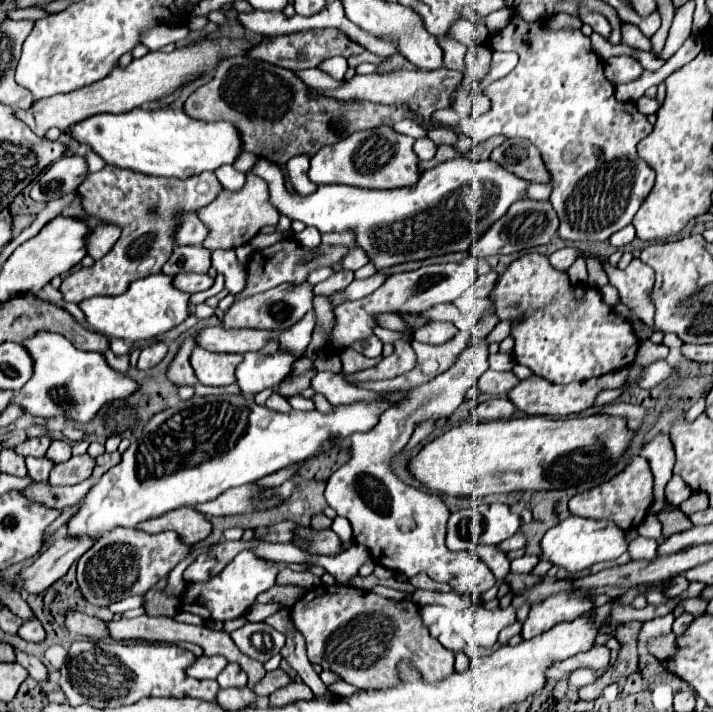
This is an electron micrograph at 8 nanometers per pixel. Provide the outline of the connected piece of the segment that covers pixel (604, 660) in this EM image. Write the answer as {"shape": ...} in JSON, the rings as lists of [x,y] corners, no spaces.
{"shape":[[[601,645],[597,649],[591,649],[591,651],[585,651],[585,653],[577,653],[575,657],[565,659],[555,667],[559,667],[565,673],[571,673],[571,671],[581,669],[581,667],[593,667],[597,671],[605,671],[609,667],[609,657],[611,657],[611,651],[605,645]]]}

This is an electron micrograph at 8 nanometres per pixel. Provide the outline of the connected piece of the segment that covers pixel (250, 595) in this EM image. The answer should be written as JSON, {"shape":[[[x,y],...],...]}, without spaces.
{"shape":[[[245,549],[235,557],[235,561],[231,561],[231,565],[227,565],[227,569],[223,569],[223,573],[219,573],[219,577],[213,577],[211,581],[205,583],[191,583],[181,599],[181,609],[189,613],[197,613],[203,619],[215,617],[219,621],[229,621],[243,617],[249,611],[249,607],[255,603],[257,595],[275,585],[275,577],[281,565],[283,565],[281,561],[271,561],[259,557],[251,549]]]}

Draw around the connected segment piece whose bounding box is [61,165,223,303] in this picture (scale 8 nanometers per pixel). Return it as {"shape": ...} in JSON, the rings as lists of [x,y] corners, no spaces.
{"shape":[[[105,165],[101,171],[91,173],[83,185],[79,185],[77,195],[81,197],[81,209],[87,215],[107,219],[123,229],[115,247],[91,267],[83,267],[71,273],[61,283],[61,293],[65,301],[79,303],[95,295],[119,295],[127,291],[127,285],[139,277],[159,273],[161,265],[167,263],[171,251],[177,247],[175,229],[179,227],[179,217],[183,213],[197,213],[201,207],[209,205],[223,185],[211,171],[187,179],[163,179],[153,175],[143,175],[131,169],[121,169],[115,165]]]}

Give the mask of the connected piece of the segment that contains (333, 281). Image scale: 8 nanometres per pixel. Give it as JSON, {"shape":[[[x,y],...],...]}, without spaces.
{"shape":[[[343,269],[343,271],[337,271],[331,279],[327,279],[327,281],[323,281],[323,283],[315,285],[315,287],[313,287],[313,293],[315,293],[315,295],[325,295],[325,297],[329,297],[331,293],[335,293],[335,291],[347,287],[353,279],[355,279],[355,277],[353,277],[353,271],[345,271],[345,269]]]}

